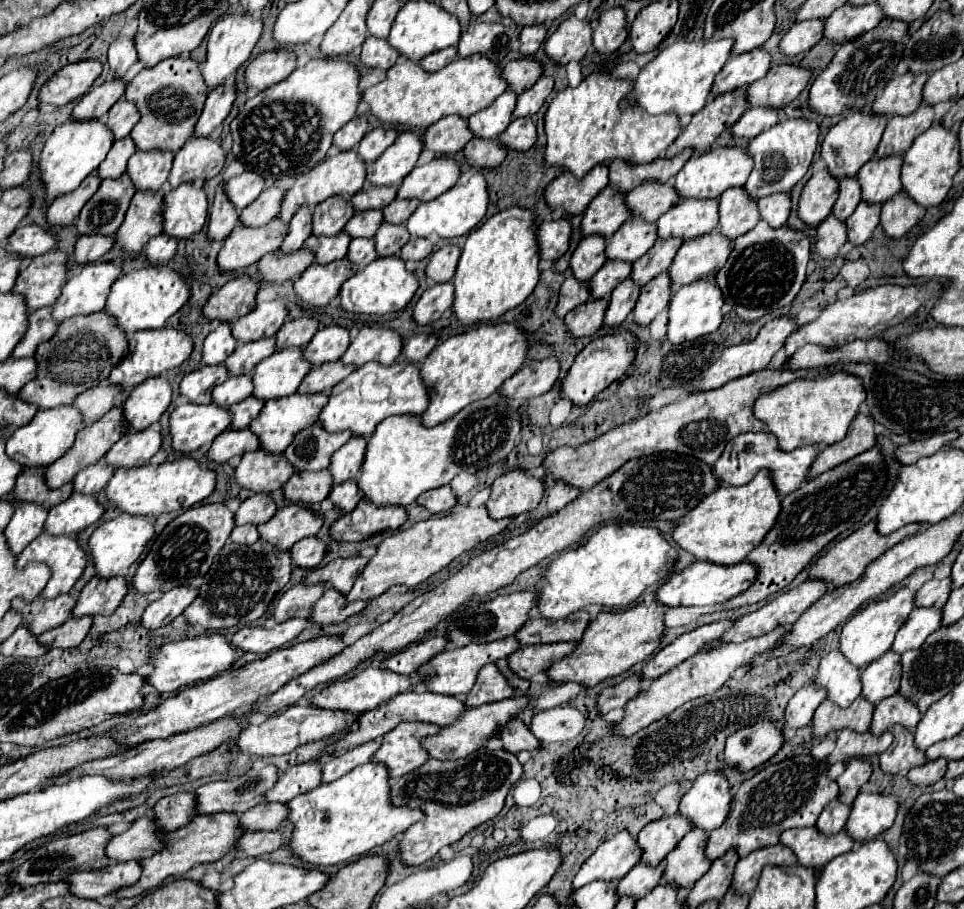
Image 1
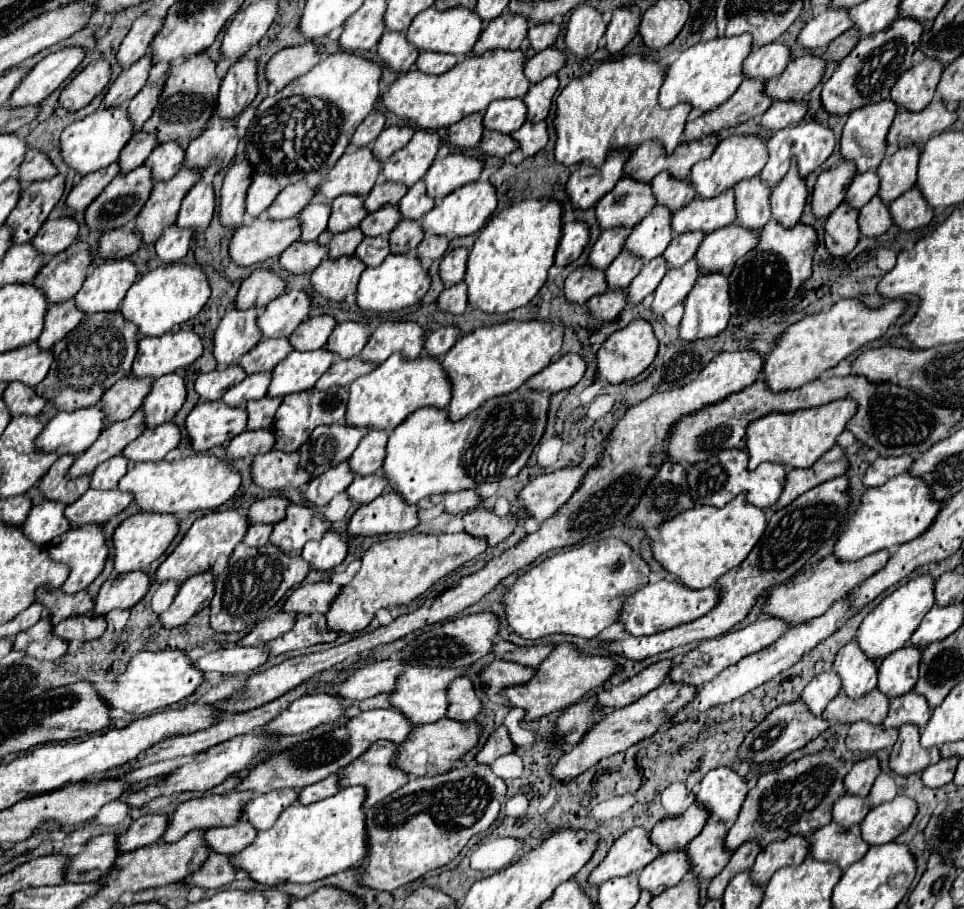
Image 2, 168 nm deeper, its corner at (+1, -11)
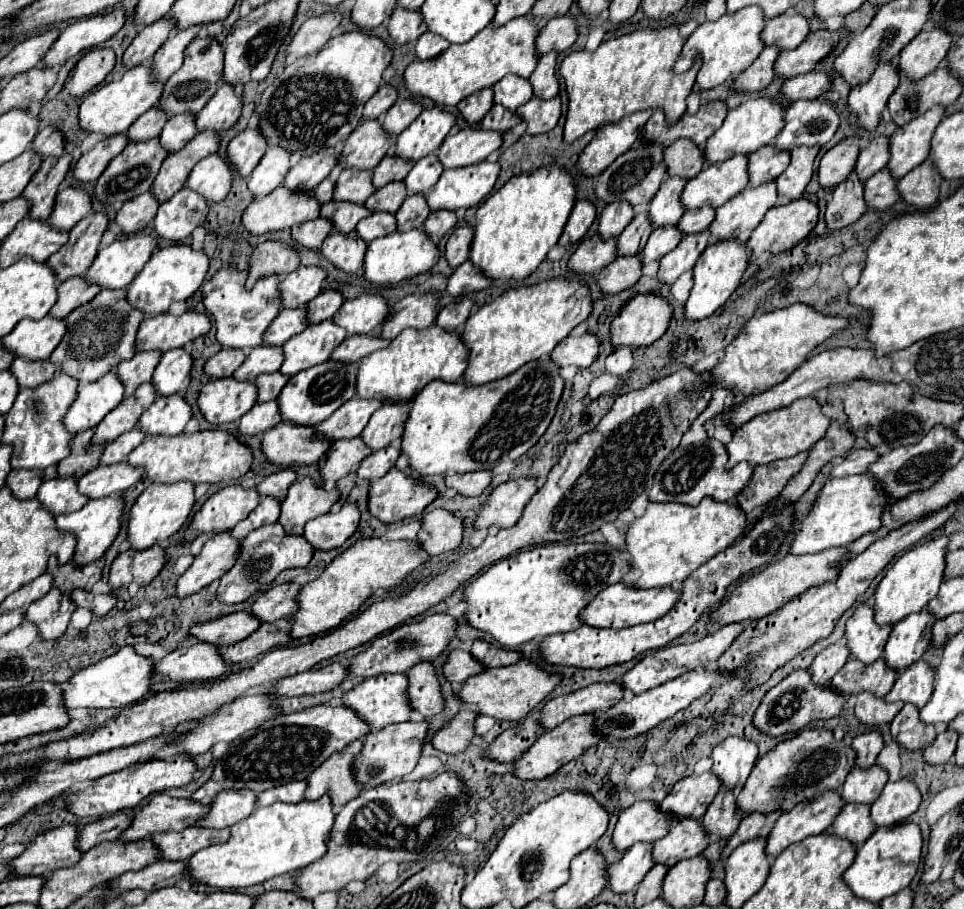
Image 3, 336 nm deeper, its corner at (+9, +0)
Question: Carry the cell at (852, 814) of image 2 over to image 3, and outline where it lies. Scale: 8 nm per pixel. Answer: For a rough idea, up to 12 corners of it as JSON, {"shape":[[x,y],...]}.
{"shape":[[878,764],[852,768],[840,792],[844,802],[872,804],[888,774]]}

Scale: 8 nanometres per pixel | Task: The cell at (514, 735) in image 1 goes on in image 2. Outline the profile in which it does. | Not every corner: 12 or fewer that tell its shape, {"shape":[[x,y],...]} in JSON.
{"shape":[[500,725],[476,755],[478,763],[492,763],[514,753],[508,729]]}

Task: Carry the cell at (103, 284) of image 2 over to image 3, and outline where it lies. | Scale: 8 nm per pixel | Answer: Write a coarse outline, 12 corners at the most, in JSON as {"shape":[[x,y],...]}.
{"shape":[[154,234],[118,236],[98,252],[86,280],[124,288],[156,246]]}

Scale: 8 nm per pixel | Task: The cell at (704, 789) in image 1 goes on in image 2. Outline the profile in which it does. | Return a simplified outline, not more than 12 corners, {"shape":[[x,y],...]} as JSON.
{"shape":[[712,769],[696,801],[732,827],[748,793],[744,777]]}

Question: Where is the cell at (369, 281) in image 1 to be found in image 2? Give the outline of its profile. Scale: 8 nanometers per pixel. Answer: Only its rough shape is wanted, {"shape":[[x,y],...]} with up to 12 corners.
{"shape":[[390,255],[366,269],[356,291],[364,311],[392,313],[430,287],[416,257]]}

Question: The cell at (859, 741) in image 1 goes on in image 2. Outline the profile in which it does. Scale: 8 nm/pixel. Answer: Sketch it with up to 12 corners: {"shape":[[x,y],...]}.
{"shape":[[852,723],[846,747],[858,753],[892,749],[896,729]]}

